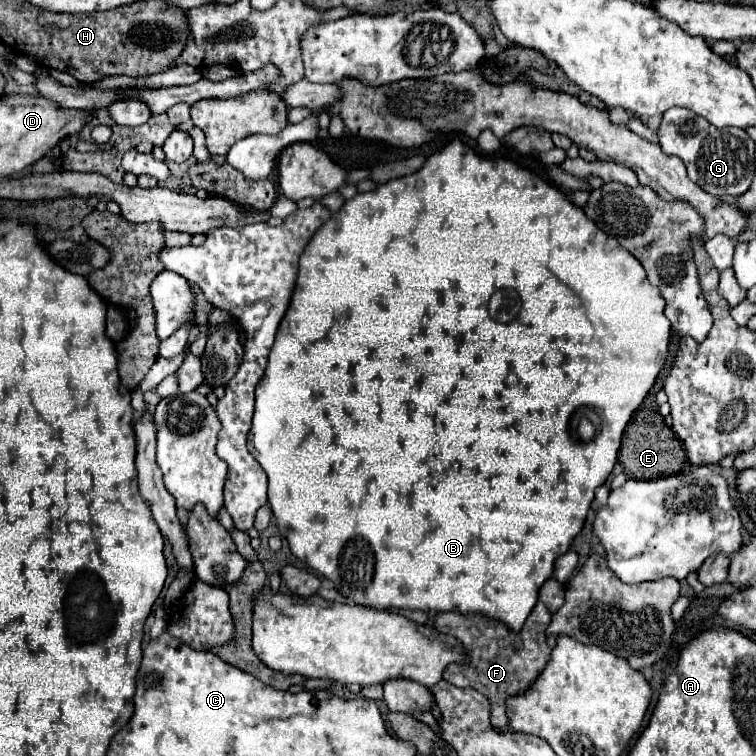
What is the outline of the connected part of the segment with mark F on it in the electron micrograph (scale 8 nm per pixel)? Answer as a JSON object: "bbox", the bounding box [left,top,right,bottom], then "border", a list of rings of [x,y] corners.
{"bbox":[436,601,552,729],"border":[[[538,601],[532,613],[528,615],[522,633],[512,633],[500,621],[488,619],[486,615],[462,615],[458,611],[446,611],[436,615],[436,629],[462,641],[466,653],[470,655],[468,665],[450,665],[444,679],[456,687],[472,687],[478,693],[486,695],[492,705],[490,721],[494,727],[502,729],[510,725],[506,715],[506,699],[528,691],[528,685],[534,685],[536,677],[544,671],[546,663],[550,661],[550,647],[546,643],[544,633],[550,623],[550,617],[552,615],[546,605]]]}

